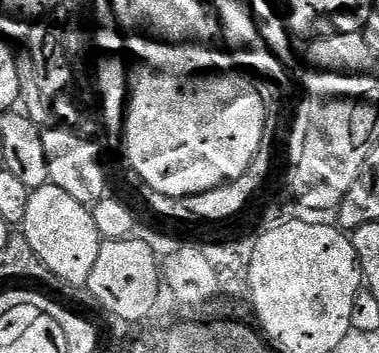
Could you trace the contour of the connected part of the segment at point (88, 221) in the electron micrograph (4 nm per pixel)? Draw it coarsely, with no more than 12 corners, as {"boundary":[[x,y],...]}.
{"boundary":[[52,184],[19,230],[54,279],[88,283],[103,241],[90,207]]}

